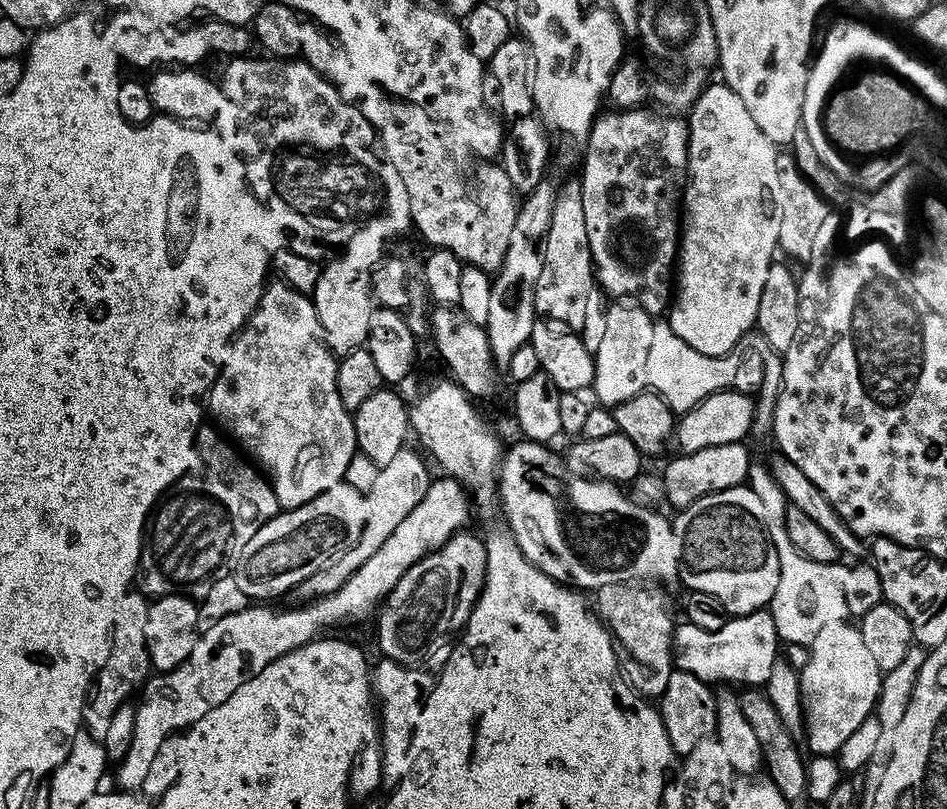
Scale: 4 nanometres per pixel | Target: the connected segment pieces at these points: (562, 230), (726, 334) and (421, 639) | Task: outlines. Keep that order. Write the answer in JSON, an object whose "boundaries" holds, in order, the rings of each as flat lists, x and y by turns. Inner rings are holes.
{"boundaries":[[[586,214,582,216,552,216,548,231,548,246,544,250,542,274,538,274,536,283,537,313,541,317,549,316,549,318,544,318,549,321,557,320,557,322,552,322,560,326,567,326,572,330,583,328,586,322,586,302,594,288,594,265,590,246,580,248,580,240,587,240]],[[723,82,709,83,686,116,688,179,682,193,678,279,667,327,703,356,727,357,748,327,755,325,762,290,774,263,772,255,778,252,776,218,764,205,769,193,762,191,762,182,744,182,740,124,752,128,753,122,742,98]],[[459,530,436,552,411,565,375,613,376,640,380,643,379,655,398,664,416,666,425,659,426,653,433,645,448,636,447,632,452,632,455,628,463,629,468,623,472,608,476,605,476,597,484,586,484,577,489,569,488,560,490,554,484,548,483,539,479,535,471,536,468,530]]]}

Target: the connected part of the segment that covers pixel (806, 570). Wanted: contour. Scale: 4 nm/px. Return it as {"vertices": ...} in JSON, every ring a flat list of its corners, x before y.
{"vertices":[[786,540,775,543,779,558,779,580,768,610,775,622,777,635,786,643,811,645,812,640,834,623,841,623,848,614,840,575,829,565,810,563,794,551]]}

